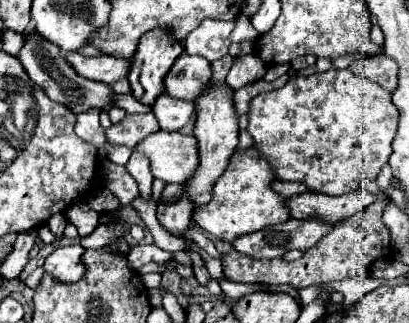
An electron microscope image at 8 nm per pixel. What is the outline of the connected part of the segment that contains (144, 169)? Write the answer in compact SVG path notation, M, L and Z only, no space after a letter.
M133 151L129 163L125 165L127 171L135 177L135 181L139 183L139 191L141 195L151 195L151 183L153 183L153 175L151 175L151 165L149 159L143 157L139 151Z

